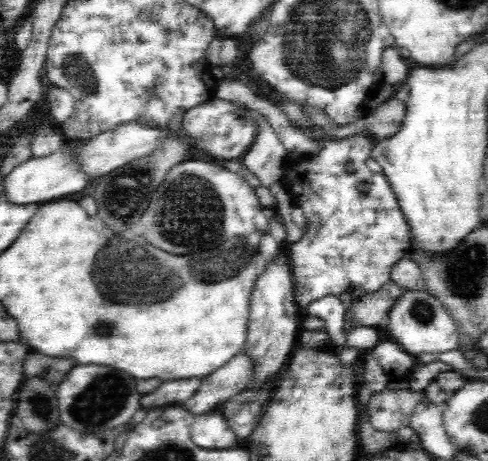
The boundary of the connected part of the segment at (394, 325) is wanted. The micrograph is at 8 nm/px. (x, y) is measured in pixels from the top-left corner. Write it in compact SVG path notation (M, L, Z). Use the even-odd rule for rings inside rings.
M405 291L396 302L388 316L389 340L394 340L402 349L416 357L421 352L440 354L458 348L458 331L450 313L442 303L427 291Z

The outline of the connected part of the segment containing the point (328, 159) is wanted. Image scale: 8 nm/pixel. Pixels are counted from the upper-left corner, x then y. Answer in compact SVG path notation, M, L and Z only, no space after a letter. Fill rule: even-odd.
M318 130L308 134L320 142L322 150L314 158L299 159L298 164L290 160L282 178L282 183L292 194L294 206L300 207L306 217L306 228L301 240L288 244L286 249L295 301L302 310L306 310L314 300L326 295L341 295L354 288L364 289L365 295L374 295L390 280L394 264L408 257L412 251L409 221L405 213L401 212L401 205L390 188L389 180L384 174L372 172L366 162L376 144L375 139L362 132L342 139L322 137ZM348 166L353 166L354 172L349 172Z

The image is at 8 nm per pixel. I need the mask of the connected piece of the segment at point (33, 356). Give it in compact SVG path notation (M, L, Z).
M30 352L24 360L22 370L27 378L40 376L50 384L57 384L67 375L66 372L70 372L70 368L75 366L72 359L54 359L40 352Z

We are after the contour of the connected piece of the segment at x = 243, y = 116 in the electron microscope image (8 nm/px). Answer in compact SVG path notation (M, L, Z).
M213 97L206 102L186 111L183 118L182 131L193 144L208 150L220 160L240 160L252 147L256 138L257 126L254 117L244 106L237 106L231 101Z

